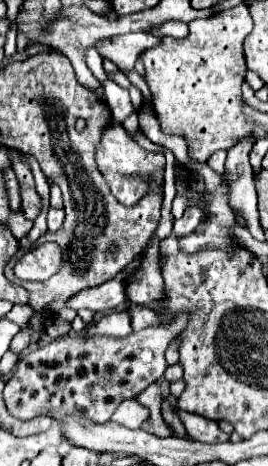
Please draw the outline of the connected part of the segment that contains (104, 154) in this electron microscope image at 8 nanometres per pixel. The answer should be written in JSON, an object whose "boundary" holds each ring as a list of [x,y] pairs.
{"boundary":[[[122,124],[109,127],[102,133],[102,139],[96,147],[96,165],[104,175],[112,195],[118,203],[132,207],[148,193],[148,179],[152,173],[162,171],[165,167],[165,157],[160,152],[147,151],[139,146],[127,133]]]}

